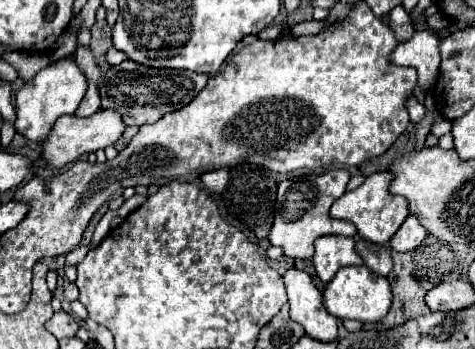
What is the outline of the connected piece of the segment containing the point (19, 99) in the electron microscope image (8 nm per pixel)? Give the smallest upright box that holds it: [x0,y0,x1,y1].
[16,58,88,142]

